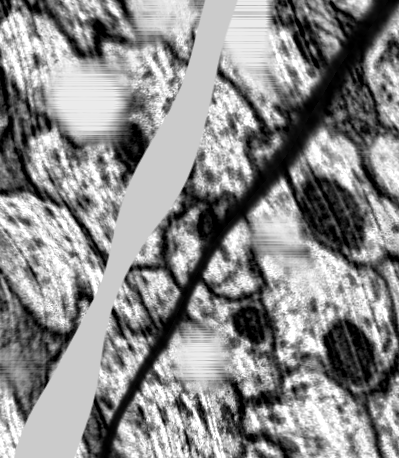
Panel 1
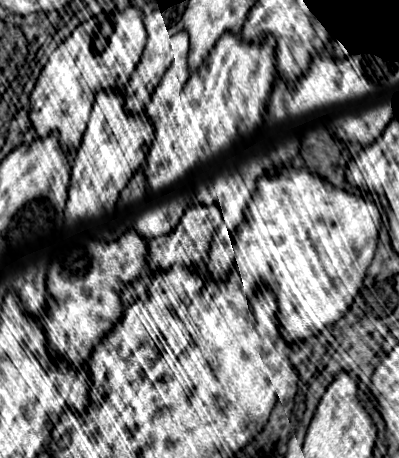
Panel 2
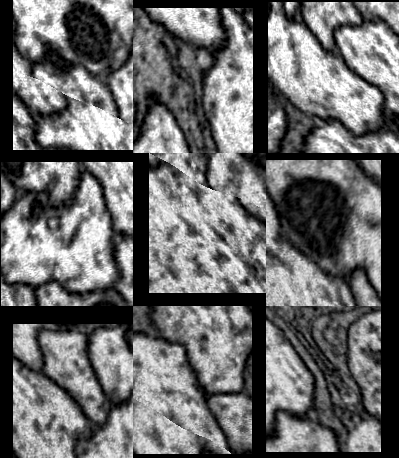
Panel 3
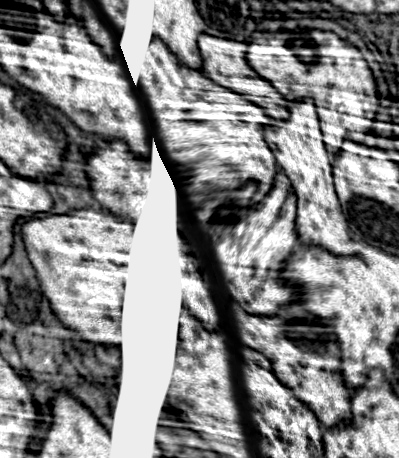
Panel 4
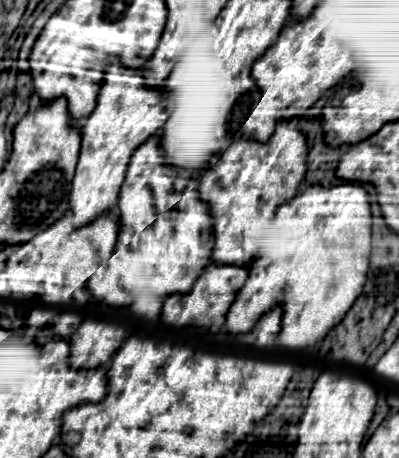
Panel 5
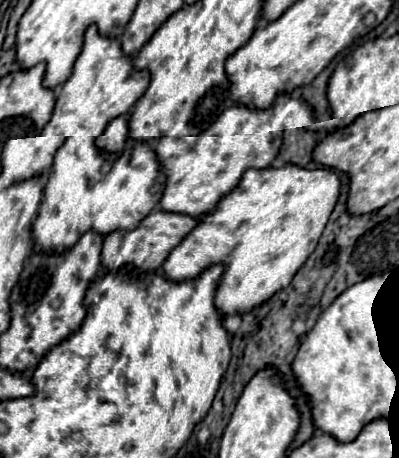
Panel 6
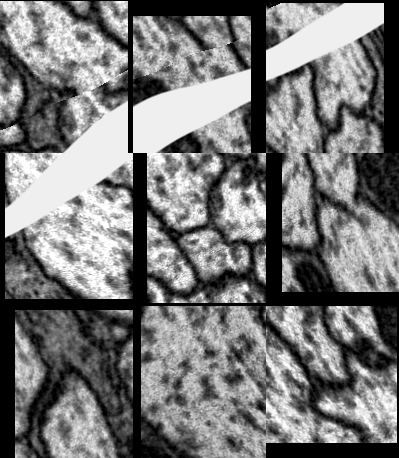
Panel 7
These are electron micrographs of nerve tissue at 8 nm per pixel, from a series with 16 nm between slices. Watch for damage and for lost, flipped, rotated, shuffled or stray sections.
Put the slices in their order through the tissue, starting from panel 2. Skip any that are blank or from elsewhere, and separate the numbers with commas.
2, 4, 1, 5, 3, 7, 6

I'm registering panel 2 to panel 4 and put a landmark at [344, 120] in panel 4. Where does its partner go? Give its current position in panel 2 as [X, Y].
[58, 118]

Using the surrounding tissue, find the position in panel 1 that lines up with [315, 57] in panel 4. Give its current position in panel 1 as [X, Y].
[319, 57]

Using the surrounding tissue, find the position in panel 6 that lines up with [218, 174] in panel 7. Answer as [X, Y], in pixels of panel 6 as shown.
[162, 156]

